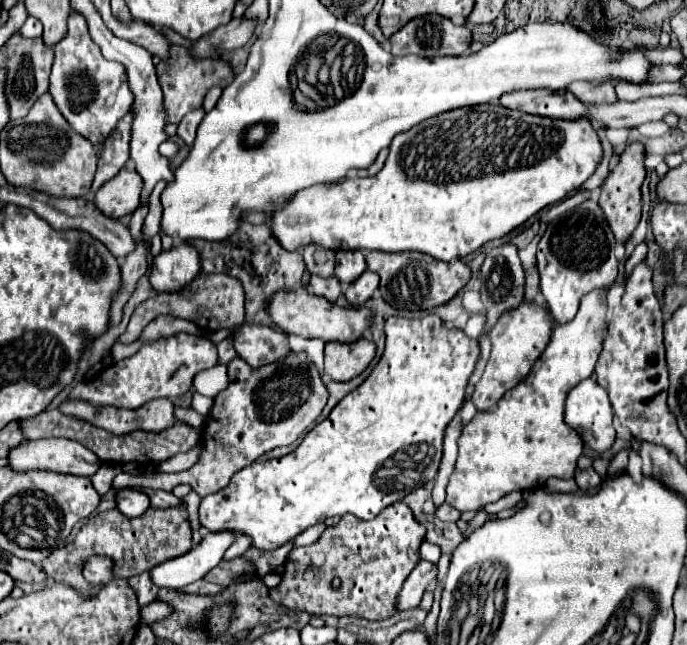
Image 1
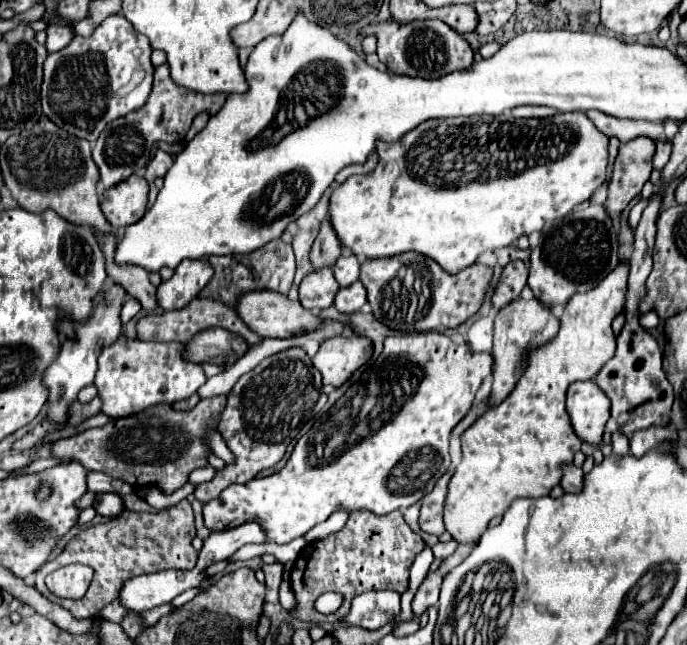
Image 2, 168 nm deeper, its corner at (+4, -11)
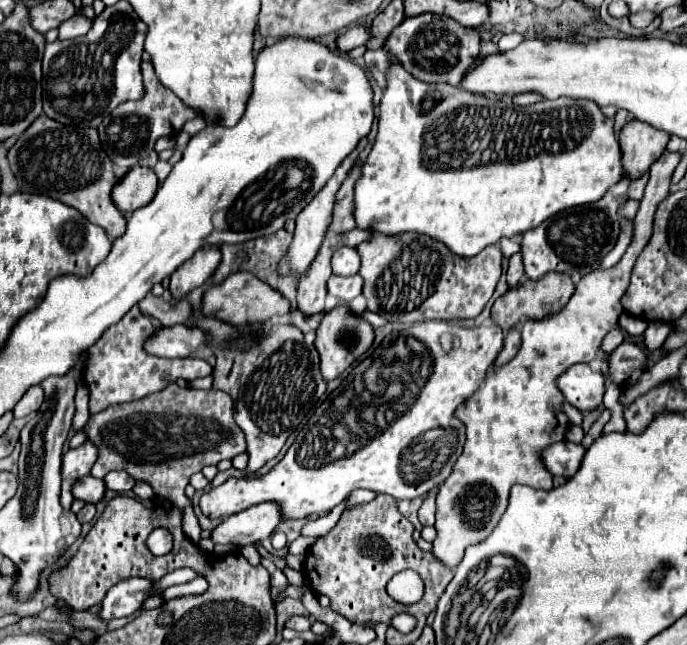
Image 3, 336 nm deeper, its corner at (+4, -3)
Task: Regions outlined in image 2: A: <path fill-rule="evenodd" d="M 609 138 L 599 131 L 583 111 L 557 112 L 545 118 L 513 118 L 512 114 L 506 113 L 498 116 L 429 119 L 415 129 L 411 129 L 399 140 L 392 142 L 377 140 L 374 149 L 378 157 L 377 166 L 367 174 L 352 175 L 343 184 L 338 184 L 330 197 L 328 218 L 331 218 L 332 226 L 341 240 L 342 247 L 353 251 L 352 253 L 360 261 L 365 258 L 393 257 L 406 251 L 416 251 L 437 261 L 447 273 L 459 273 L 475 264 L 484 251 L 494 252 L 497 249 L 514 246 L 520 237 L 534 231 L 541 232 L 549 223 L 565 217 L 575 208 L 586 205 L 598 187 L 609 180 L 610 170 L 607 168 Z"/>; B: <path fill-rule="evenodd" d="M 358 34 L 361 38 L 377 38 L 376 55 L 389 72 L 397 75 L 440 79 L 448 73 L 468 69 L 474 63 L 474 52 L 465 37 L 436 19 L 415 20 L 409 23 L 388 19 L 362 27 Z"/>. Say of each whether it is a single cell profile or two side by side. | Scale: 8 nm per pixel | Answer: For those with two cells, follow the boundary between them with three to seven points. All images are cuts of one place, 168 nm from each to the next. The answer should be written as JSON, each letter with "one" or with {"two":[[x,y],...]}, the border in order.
{"A":"one","B":"one"}

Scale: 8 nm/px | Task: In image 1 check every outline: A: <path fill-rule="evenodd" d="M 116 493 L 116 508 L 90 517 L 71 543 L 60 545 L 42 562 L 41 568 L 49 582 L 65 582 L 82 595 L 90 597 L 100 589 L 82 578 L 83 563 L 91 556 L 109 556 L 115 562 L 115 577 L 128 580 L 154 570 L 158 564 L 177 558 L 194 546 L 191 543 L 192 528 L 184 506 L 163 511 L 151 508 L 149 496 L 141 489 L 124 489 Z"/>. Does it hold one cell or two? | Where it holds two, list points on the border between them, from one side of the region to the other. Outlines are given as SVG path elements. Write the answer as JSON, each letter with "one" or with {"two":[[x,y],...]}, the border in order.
{"A":{"two":[[116,507],[128,517],[141,515],[150,508]]}}

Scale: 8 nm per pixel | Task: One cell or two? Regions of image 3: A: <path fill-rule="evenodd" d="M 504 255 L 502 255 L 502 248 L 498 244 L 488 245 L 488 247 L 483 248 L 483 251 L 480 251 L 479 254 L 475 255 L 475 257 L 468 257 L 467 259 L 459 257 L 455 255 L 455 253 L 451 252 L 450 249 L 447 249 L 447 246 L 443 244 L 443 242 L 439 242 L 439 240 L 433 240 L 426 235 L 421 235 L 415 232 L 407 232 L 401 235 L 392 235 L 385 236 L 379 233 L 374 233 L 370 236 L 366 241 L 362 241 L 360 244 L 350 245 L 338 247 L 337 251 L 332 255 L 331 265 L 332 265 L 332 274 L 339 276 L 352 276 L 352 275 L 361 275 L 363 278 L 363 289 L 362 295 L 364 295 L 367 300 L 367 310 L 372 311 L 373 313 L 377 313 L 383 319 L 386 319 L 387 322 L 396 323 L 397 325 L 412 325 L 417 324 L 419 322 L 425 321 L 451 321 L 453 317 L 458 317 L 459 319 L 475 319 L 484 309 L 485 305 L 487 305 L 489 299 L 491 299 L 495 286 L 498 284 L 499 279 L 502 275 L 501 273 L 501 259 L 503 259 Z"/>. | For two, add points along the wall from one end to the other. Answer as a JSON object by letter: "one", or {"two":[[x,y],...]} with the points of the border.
{"A":{"two":[[355,245],[354,247],[359,257],[358,274]]}}

